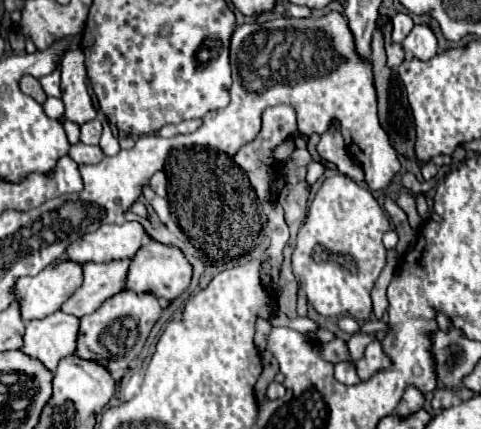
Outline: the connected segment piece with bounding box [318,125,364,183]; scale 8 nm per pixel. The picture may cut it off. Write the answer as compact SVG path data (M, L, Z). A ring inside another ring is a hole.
M336 125L320 137L318 151L320 151L322 157L330 157L330 161L336 163L340 173L344 173L346 177L354 179L356 183L364 183L364 169L352 163L352 159L350 159L348 151L346 151L346 145L344 145Z

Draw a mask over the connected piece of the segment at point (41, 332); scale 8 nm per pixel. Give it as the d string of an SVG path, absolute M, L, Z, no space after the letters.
M56 311L40 321L28 321L22 351L40 359L52 371L62 357L76 349L78 325L80 319L64 311Z

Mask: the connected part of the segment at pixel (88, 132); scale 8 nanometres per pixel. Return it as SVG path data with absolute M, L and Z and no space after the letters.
M98 119L80 125L80 141L86 145L98 145L100 133L102 133L102 123Z

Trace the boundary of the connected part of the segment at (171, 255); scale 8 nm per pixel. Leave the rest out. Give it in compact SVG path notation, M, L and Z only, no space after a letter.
M144 241L144 245L138 249L138 253L132 259L132 265L128 269L128 277L126 277L126 287L136 291L136 293L154 293L160 301L172 301L178 295L182 295L192 279L192 265L190 261L184 257L182 249L174 247L174 245L164 245L160 241Z

